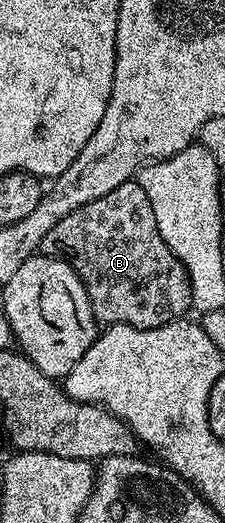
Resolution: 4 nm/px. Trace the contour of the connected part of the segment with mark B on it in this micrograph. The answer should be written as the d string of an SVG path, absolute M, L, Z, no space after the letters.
M139 180L114 187L110 195L70 211L62 223L46 231L39 252L59 257L80 277L92 304L92 314L101 326L133 325L153 329L185 316L192 309L188 267L170 251L158 231L154 207L146 199Z

